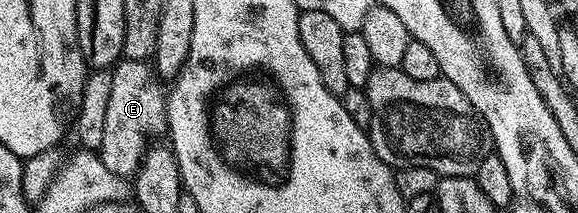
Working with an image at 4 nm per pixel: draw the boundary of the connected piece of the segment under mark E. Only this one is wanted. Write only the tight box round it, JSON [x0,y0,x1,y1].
[98,58,168,176]

